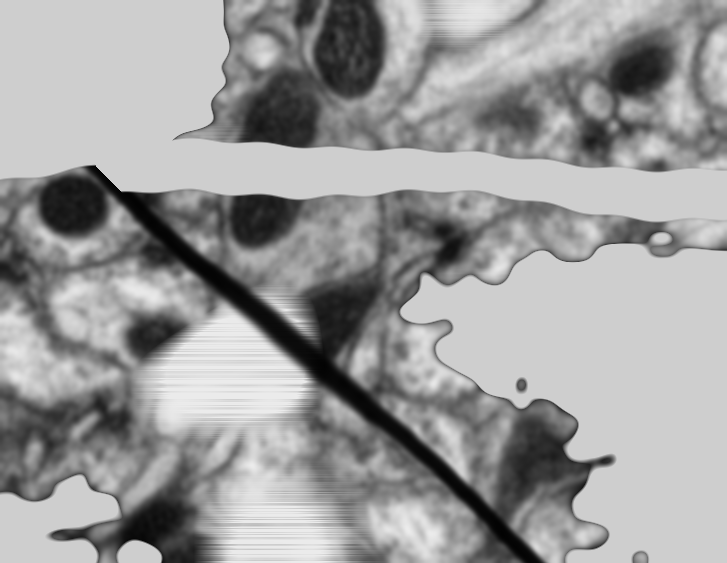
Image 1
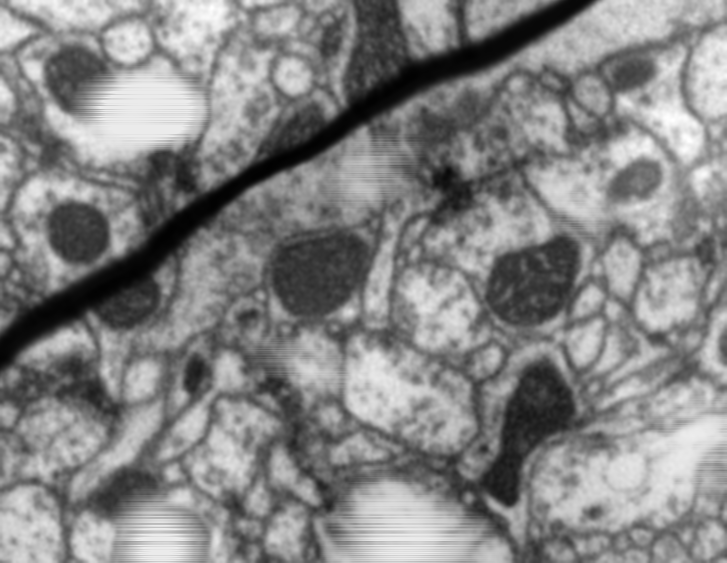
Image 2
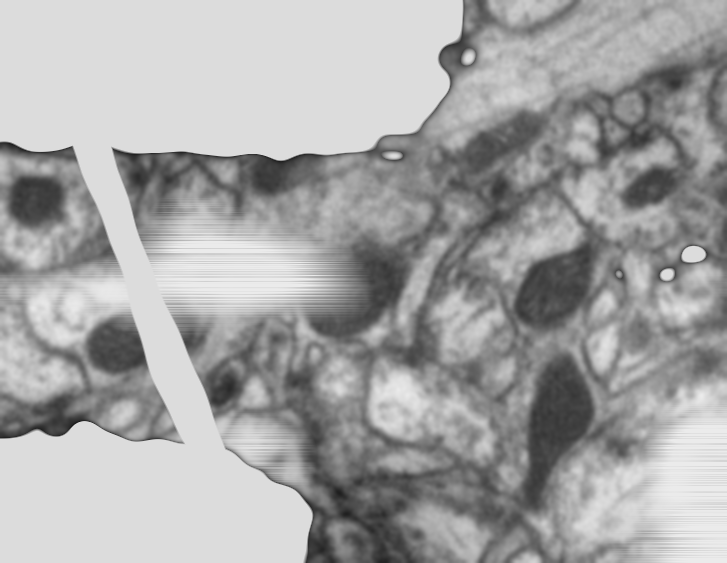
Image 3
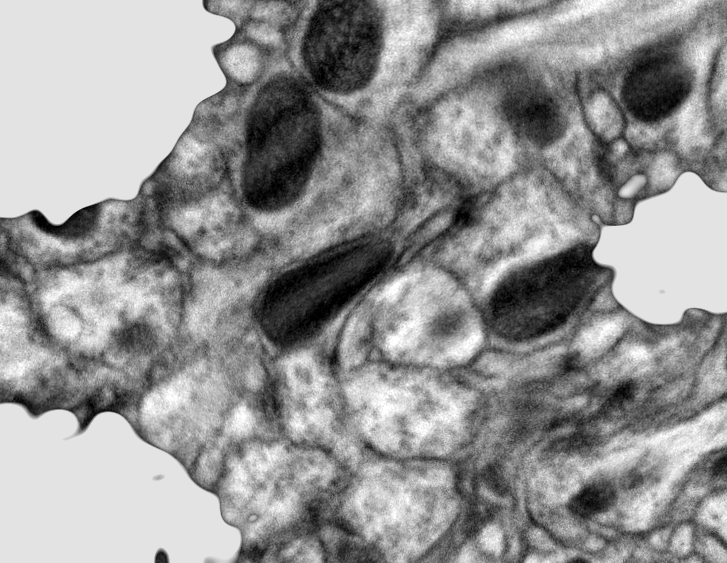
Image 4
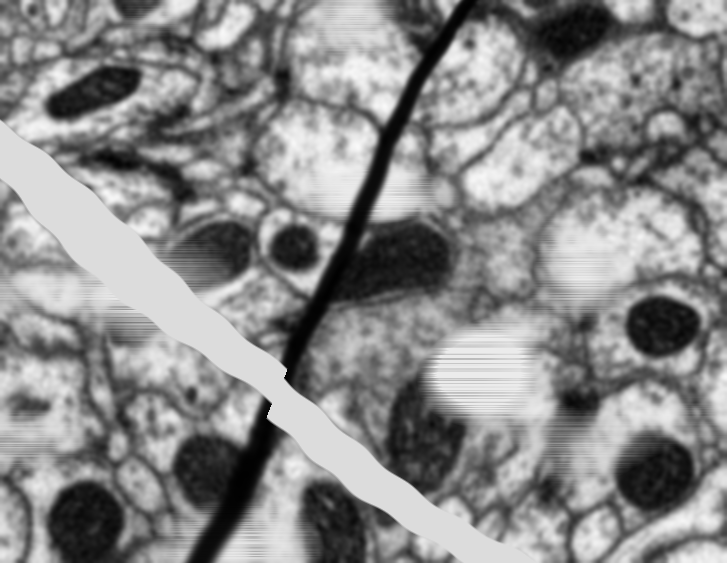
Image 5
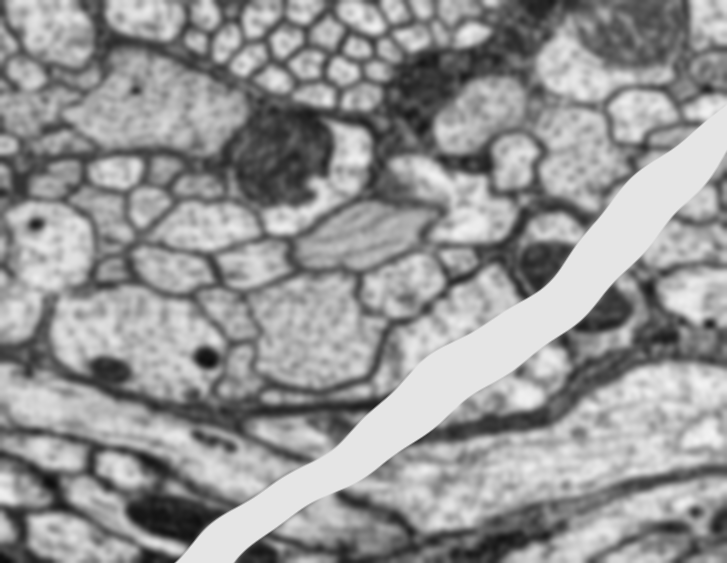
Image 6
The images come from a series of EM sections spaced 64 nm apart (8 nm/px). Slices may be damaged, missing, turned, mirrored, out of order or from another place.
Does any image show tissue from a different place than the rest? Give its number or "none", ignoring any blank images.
6

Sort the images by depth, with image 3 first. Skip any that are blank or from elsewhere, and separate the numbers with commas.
3, 2, 1, 4, 5

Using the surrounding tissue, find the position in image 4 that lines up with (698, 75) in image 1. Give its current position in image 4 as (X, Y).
(706, 102)

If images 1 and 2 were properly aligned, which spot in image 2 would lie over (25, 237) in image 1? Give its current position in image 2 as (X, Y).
(34, 266)

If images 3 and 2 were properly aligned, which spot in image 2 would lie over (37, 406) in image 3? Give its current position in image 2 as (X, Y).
(50, 370)

